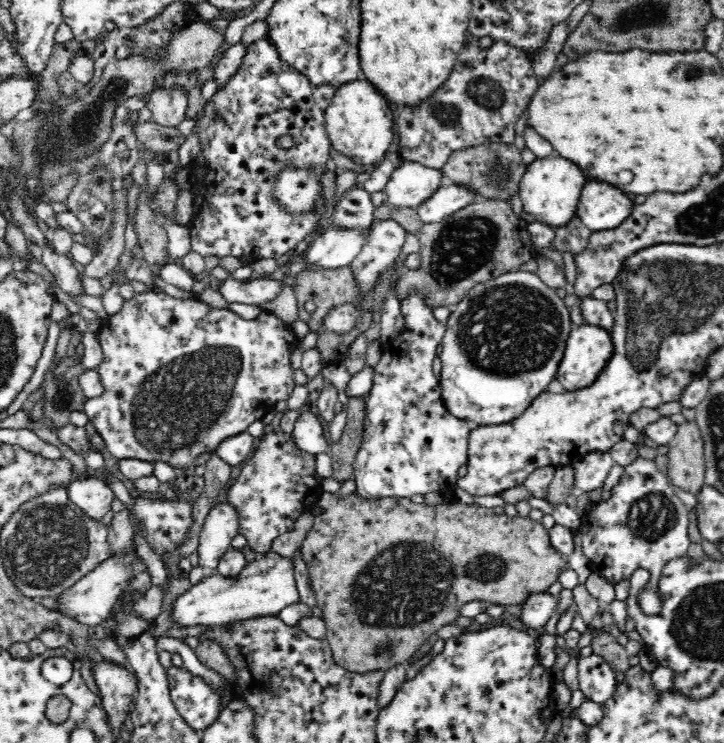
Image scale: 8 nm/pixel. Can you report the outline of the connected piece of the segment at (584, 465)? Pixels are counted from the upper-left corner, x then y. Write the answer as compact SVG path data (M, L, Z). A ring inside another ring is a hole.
M609 452L586 454L573 468L575 494L600 488L615 464Z

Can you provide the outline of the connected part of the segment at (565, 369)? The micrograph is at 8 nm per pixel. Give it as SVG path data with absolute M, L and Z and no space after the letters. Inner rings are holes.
M582 325L574 327L565 342L565 352L558 363L555 378L560 381L564 390L573 391L590 386L594 379L601 373L602 367L606 366L607 359L613 351L613 344L609 333L595 325Z

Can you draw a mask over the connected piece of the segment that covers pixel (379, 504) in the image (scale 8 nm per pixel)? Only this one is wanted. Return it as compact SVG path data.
M323 491L317 502L323 512L314 515L314 524L306 534L301 544L300 551L304 561L308 564L310 577L310 590L316 596L320 617L326 626L325 638L330 641L334 661L338 666L347 670L370 671L388 670L394 664L409 662L413 655L432 636L437 634L446 624L450 624L458 618L460 608L471 600L484 600L490 604L502 606L522 605L534 594L547 592L548 587L557 580L557 574L568 567L568 558L565 554L559 554L551 547L547 529L540 521L529 517L508 517L504 513L496 514L492 508L476 504L442 503L427 505L426 503L414 503L409 498L382 498L378 501L362 501L351 493L345 497L338 497L332 493Z

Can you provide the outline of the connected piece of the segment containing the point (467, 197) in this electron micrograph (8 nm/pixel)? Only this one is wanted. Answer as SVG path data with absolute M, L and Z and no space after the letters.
M445 183L418 206L417 214L425 224L436 223L477 200L468 189Z

